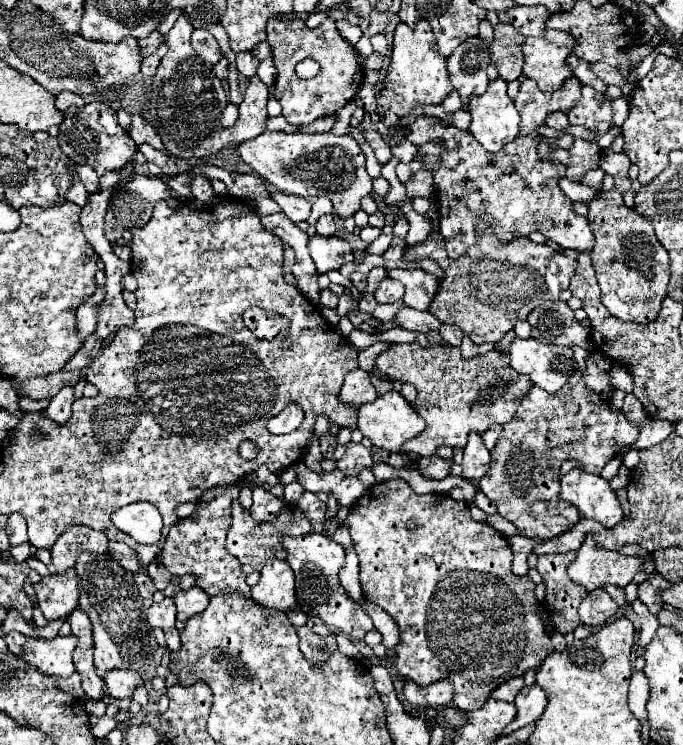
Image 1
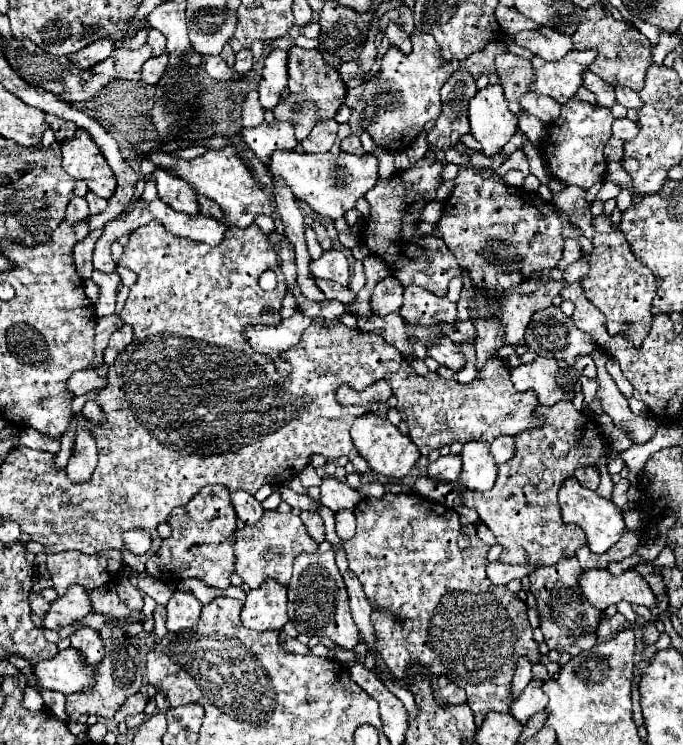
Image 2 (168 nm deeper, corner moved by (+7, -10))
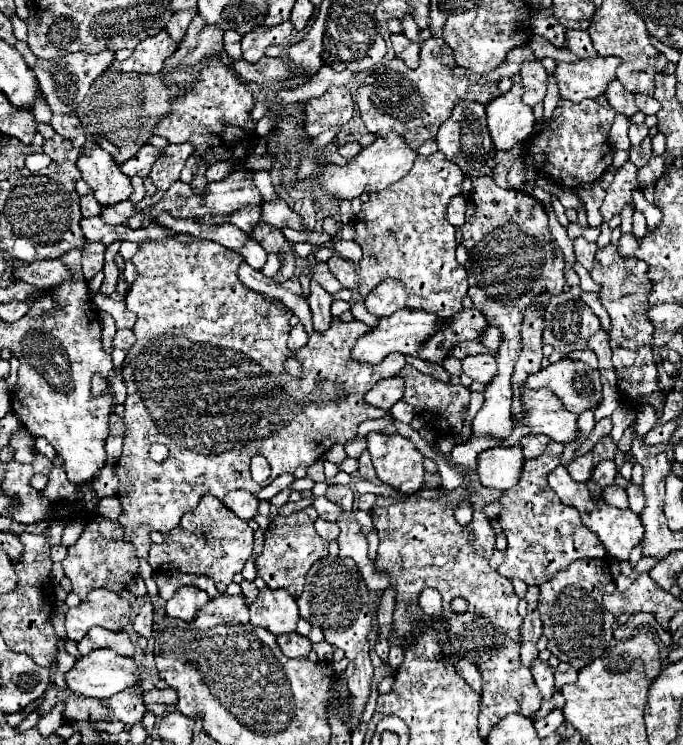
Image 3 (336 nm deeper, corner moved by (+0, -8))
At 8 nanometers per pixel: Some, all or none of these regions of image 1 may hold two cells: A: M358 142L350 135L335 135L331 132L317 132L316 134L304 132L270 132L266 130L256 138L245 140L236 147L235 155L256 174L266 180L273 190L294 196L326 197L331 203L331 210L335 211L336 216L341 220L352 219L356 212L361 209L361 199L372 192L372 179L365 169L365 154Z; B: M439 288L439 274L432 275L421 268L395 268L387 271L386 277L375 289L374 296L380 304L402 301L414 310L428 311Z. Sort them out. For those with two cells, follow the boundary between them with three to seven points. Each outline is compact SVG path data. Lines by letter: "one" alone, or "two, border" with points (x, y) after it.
A: one
B: two, border (385, 277), (397, 280), (402, 285), (404, 288), (402, 300)

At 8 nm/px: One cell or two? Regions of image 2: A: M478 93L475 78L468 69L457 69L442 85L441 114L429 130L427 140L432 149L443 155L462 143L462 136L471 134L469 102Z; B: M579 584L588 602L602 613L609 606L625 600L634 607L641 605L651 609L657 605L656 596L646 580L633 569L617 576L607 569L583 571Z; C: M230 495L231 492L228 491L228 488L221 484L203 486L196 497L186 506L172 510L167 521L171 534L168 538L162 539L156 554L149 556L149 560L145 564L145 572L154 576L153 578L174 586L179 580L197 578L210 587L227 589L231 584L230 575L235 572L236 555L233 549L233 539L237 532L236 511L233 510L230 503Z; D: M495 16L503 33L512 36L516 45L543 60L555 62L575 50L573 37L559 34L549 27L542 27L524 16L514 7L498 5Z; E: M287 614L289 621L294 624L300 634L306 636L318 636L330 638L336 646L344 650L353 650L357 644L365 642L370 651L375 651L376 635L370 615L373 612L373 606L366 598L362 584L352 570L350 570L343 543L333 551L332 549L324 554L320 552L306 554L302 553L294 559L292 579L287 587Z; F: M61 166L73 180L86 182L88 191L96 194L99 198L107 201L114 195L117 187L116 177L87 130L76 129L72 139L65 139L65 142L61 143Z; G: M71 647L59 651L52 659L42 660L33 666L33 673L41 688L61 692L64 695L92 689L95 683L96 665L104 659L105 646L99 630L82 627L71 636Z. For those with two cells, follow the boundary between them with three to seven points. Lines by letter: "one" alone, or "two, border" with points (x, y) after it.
A: one
B: one
C: one
D: two, border (542, 27), (539, 29), (523, 29), (511, 35)
E: two, border (334, 551), (334, 563), (344, 582), (350, 613), (362, 639)
F: one
G: two, border (70, 647), (77, 649), (88, 663), (95, 666)

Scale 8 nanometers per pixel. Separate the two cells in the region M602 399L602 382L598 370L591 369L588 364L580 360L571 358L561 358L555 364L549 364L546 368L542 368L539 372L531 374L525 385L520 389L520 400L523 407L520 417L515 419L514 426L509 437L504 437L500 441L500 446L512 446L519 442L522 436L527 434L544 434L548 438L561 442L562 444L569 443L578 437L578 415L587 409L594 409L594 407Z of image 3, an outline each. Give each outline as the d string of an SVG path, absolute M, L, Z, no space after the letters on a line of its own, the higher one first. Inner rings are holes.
M567 357L561 358L555 364L549 364L535 374L531 374L524 386L533 390L549 388L569 412L577 415L587 409L594 409L602 399L602 382L598 370L591 369L588 364L584 364L580 360Z
M522 385L520 389L520 400L523 407L522 414L515 419L510 436L504 437L500 441L500 446L515 445L522 436L526 436L527 434L544 434L544 436L555 440L555 442L561 442L564 445L578 437L578 415L569 412L549 388L533 390Z

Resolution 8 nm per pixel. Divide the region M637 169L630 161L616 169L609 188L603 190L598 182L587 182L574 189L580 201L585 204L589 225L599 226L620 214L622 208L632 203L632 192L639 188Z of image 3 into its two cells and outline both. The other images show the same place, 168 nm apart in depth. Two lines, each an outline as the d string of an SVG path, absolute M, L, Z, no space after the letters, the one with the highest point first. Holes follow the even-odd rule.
M627 161L621 168L615 170L614 179L609 188L606 188L606 196L600 209L605 221L620 214L624 206L632 203L632 192L639 188L636 179L637 169L635 164Z
M587 182L574 189L580 201L585 204L586 218L589 225L599 226L604 222L601 215L601 205L606 196L606 190L601 188L598 182Z

